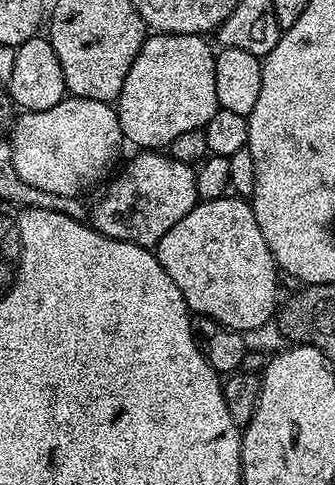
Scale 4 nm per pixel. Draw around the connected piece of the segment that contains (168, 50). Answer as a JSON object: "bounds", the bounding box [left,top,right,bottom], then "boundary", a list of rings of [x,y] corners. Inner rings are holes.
{"bounds":[115,32,218,152],"boundary":[[[153,32],[146,37],[139,48],[139,56],[131,64],[123,80],[121,95],[117,98],[115,109],[121,125],[121,133],[126,143],[134,142],[145,152],[157,152],[167,148],[183,132],[200,130],[215,116],[218,110],[215,96],[215,50],[209,47],[200,34],[162,34]]]}

